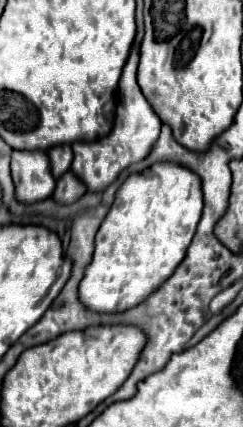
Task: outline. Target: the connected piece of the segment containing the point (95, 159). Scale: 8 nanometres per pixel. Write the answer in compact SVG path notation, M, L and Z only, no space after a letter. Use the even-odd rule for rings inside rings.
M133 48L119 82L117 116L115 116L115 126L111 134L107 138L101 138L99 142L79 142L73 146L71 172L75 172L77 178L87 186L87 192L103 192L107 186L111 186L117 180L117 176L127 166L147 158L153 144L157 142L161 120L157 114L153 114L153 108L149 106L145 96L139 92L139 84L135 78L137 62L139 62L139 54L137 54L137 48Z

